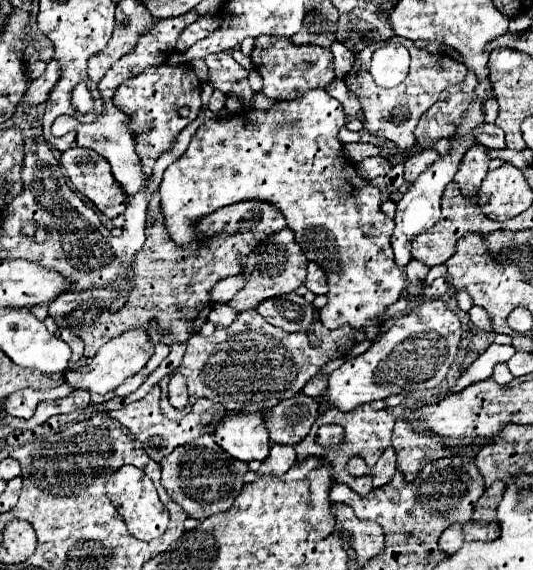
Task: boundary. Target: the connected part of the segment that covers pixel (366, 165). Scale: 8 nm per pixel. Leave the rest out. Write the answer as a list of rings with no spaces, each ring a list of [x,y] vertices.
[[[365,158],[361,162],[357,162],[357,170],[361,170],[361,178],[377,178],[377,176],[385,176],[393,166],[385,160],[385,158]]]

